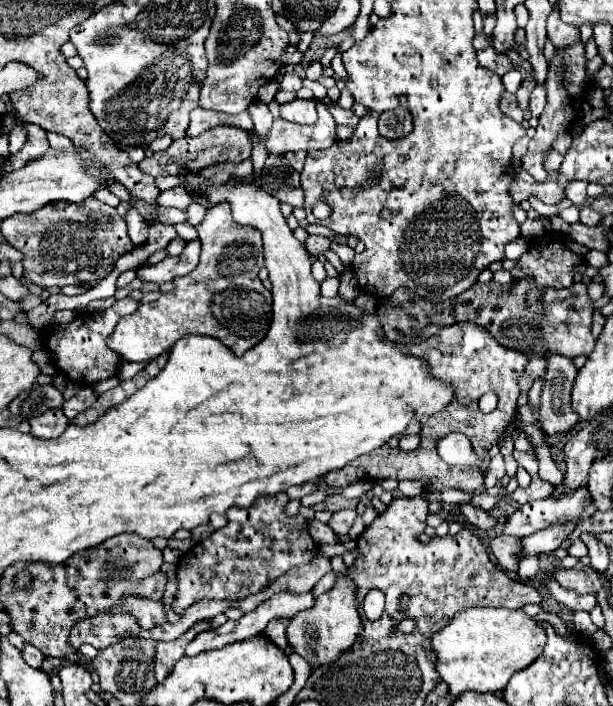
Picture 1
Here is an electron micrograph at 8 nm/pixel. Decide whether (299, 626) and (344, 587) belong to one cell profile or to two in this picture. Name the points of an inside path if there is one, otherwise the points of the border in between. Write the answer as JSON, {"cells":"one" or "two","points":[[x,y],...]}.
{"cells":"one","points":[[326,617]]}

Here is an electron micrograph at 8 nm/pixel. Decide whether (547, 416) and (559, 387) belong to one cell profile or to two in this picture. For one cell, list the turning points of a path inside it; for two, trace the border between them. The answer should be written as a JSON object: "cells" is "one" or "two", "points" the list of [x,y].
{"cells":"one","points":[[547,396]]}

